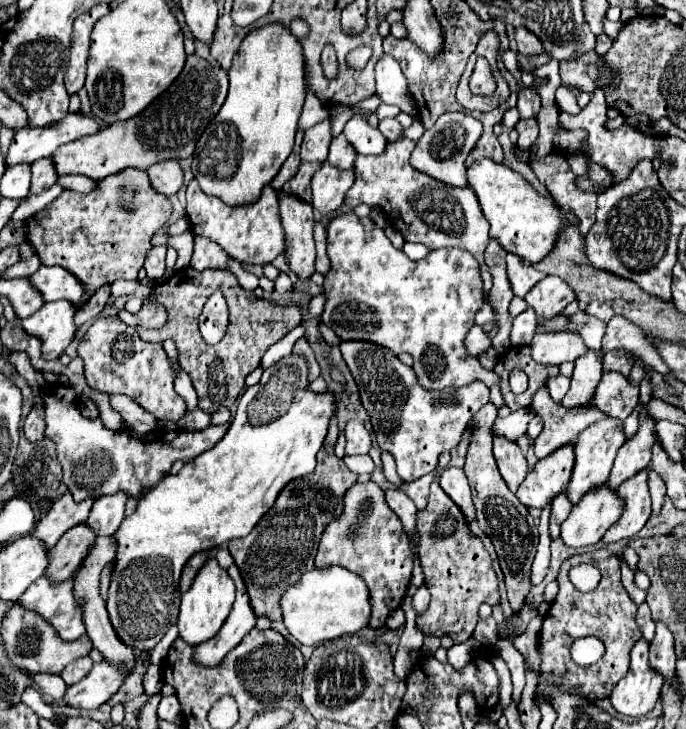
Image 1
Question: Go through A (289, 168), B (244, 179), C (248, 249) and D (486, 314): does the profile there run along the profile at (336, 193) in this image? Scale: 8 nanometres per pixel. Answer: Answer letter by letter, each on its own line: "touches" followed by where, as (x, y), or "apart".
A: apart
B: apart
C: apart
D: apart

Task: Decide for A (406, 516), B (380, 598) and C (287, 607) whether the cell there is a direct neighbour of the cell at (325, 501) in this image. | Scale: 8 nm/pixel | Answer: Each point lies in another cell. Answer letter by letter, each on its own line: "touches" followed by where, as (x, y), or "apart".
A: apart
B: touches (331, 523)
C: touches (290, 586)

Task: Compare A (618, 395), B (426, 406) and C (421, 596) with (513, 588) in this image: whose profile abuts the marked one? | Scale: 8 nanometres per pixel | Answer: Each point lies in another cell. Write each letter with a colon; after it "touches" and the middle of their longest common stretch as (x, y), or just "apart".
A: apart
B: touches (478, 410)
C: apart

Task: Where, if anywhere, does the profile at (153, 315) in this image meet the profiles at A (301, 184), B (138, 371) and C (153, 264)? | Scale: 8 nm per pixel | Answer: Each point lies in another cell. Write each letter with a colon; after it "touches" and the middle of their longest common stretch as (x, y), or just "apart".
A: apart
B: touches (125, 322)
C: apart

